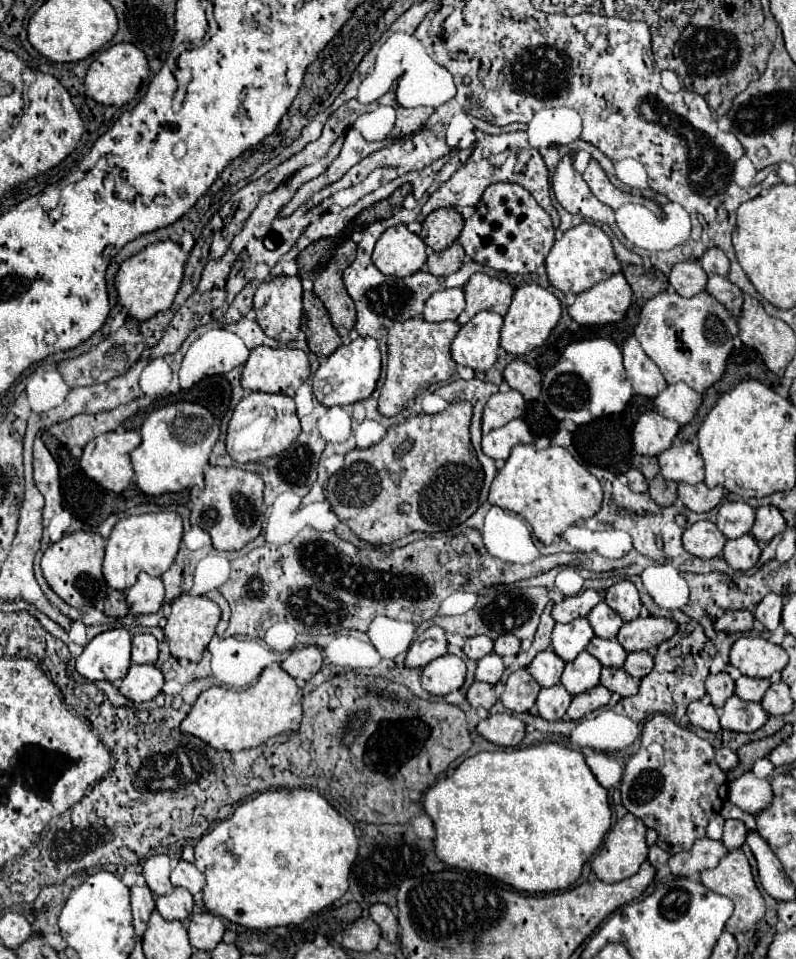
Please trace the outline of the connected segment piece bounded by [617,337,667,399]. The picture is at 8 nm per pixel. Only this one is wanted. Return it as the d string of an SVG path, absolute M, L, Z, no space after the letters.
M629 337L622 346L617 345L617 347L621 349L623 369L627 371L633 391L637 395L645 395L651 399L657 397L665 389L667 381L659 371L659 367L645 355L639 341L635 337Z

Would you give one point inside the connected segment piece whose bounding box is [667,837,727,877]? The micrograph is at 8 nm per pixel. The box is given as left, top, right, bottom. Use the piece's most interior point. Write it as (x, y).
(705, 854)

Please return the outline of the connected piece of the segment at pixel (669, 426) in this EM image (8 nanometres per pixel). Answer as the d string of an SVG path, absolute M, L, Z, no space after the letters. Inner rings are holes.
M647 411L633 429L633 449L639 455L659 455L671 447L677 431L677 421L667 419L657 411Z

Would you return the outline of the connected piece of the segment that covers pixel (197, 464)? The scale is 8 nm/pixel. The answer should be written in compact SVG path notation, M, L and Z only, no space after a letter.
M173 403L153 411L141 425L141 445L131 453L137 487L147 495L177 493L189 487L203 487L203 469L209 467L209 453L219 437L215 417L197 403Z

